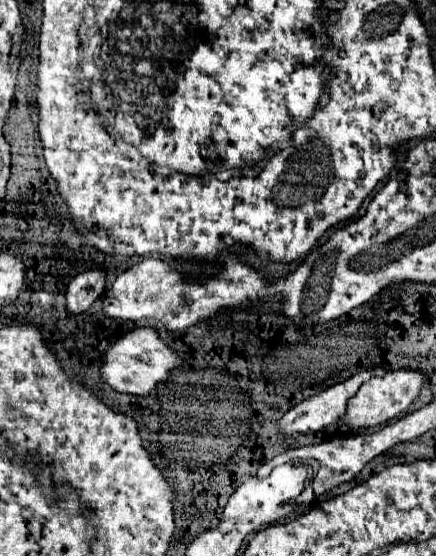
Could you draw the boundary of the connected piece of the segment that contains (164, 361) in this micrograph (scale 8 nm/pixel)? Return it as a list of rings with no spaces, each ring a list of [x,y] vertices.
[[[142,327],[122,335],[114,345],[106,349],[104,361],[100,363],[100,373],[104,381],[118,393],[148,395],[158,383],[166,381],[166,373],[178,365],[180,357],[160,341],[158,333],[150,327]]]

